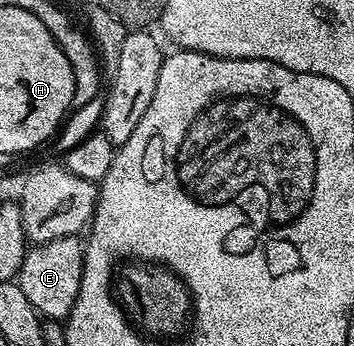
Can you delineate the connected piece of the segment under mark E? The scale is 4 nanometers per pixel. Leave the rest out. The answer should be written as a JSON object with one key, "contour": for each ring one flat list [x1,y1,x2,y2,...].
{"contour":[[76,234,60,236,60,240,40,242,27,249,16,281,24,296,28,296,28,304,32,304,32,308,36,308,43,319,69,318,72,304,76,304,76,296,80,292,80,276,85,255,83,239]]}

